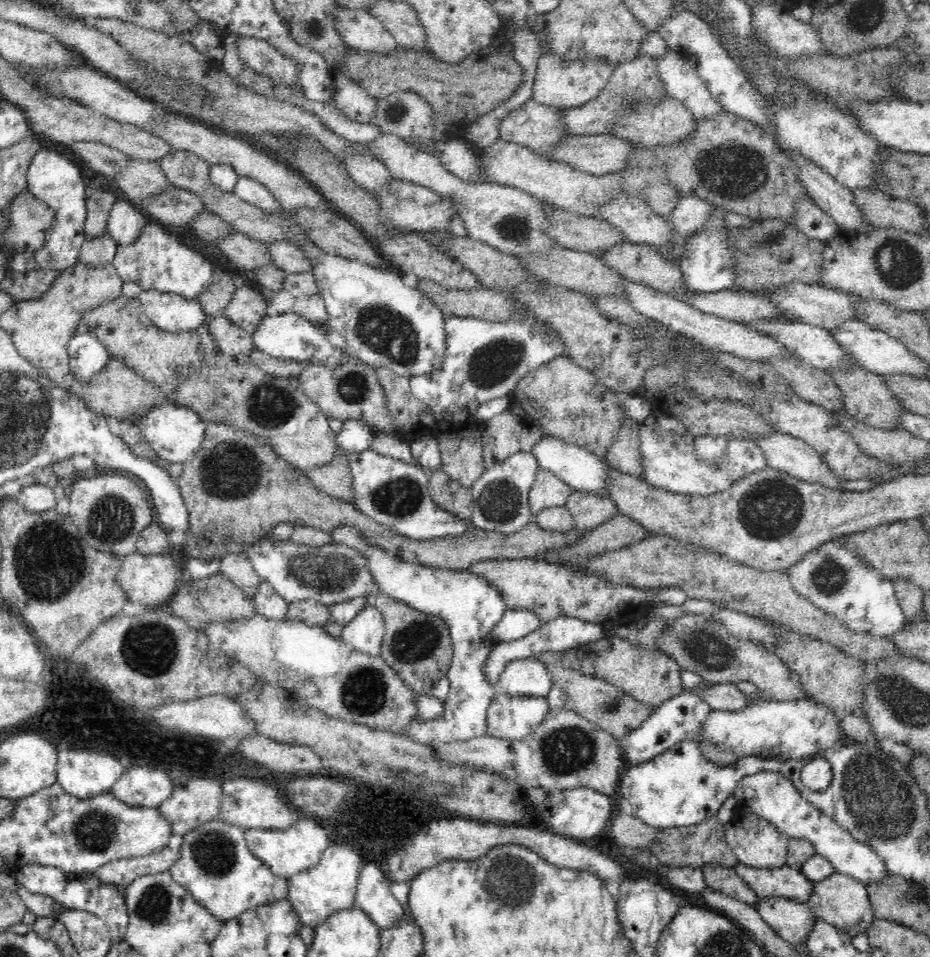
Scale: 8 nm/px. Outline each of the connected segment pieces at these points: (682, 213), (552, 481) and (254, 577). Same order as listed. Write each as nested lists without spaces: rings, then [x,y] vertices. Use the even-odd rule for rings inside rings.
[[[695,196],[682,197],[672,212],[678,238],[686,238],[702,230],[713,208],[707,200]]]
[[[538,469],[536,480],[529,492],[529,507],[536,516],[545,508],[564,506],[572,494],[566,482],[560,480],[553,472]]]
[[[228,553],[222,557],[218,572],[230,579],[248,597],[253,598],[259,591],[262,580],[244,553]]]

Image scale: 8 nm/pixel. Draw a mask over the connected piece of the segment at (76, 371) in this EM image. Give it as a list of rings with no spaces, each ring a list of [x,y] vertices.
[[[84,328],[71,337],[68,355],[70,371],[80,381],[90,381],[102,373],[111,358],[108,349]]]

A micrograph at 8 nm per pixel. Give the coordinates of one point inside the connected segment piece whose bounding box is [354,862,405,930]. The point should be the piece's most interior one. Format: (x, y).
(373, 896)

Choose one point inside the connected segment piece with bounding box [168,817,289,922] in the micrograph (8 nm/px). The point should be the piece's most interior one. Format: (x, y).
(216, 866)

